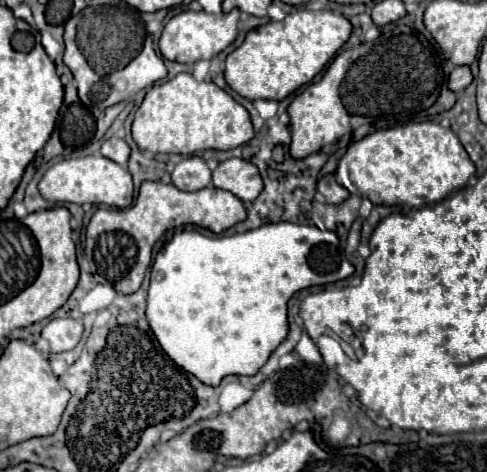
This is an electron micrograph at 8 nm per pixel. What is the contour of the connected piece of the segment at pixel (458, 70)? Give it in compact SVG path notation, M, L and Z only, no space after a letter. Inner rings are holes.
M455 67L449 75L449 91L461 93L469 83L471 83L471 71L469 67Z

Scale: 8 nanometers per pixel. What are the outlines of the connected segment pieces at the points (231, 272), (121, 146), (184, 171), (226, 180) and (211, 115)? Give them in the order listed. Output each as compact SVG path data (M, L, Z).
M265 223L265 227L257 227L245 233L229 235L229 237L209 237L197 231L181 231L175 233L173 239L155 255L153 267L151 267L151 285L149 285L149 297L147 297L147 321L149 327L159 341L161 349L187 373L201 379L201 383L209 387L217 387L225 375L255 375L269 355L285 341L289 333L289 319L287 319L287 301L301 289L315 287L315 285L327 285L335 283L339 279L345 279L353 273L353 265L345 259L345 255L339 251L339 237L333 231L321 231L315 225L295 225L295 223Z
M111 137L111 139L107 139L101 145L101 155L125 167L127 165L127 159L129 159L129 147L127 147L127 143L123 139Z
M199 157L183 159L171 171L171 183L181 191L199 191L211 185L211 171Z
M227 159L213 171L213 185L217 189L231 191L243 203L255 201L263 189L257 167L245 159Z
M179 73L173 79L161 83L161 85L153 85L141 107L135 111L135 119L131 125L131 133L135 143L139 145L139 149L147 151L147 153L175 153L175 155L195 155L199 151L207 151L207 149L235 149L241 147L245 143L249 143L249 139L253 139L253 125L249 119L249 113L243 105L239 105L229 93L225 93L223 89L219 89L215 83L207 83L207 81L195 81L189 73Z

